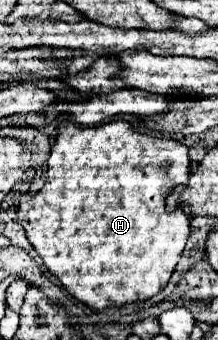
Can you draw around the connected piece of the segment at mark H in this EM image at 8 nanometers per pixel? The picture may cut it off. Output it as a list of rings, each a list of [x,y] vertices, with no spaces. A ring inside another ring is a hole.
[[[121,120],[95,128],[79,128],[75,124],[61,126],[49,154],[45,186],[37,194],[21,196],[17,220],[49,272],[57,276],[79,302],[95,312],[111,306],[145,302],[167,286],[185,250],[189,218],[181,208],[167,214],[165,198],[177,186],[187,186],[189,164],[187,148],[181,142],[135,132],[131,124]]]

